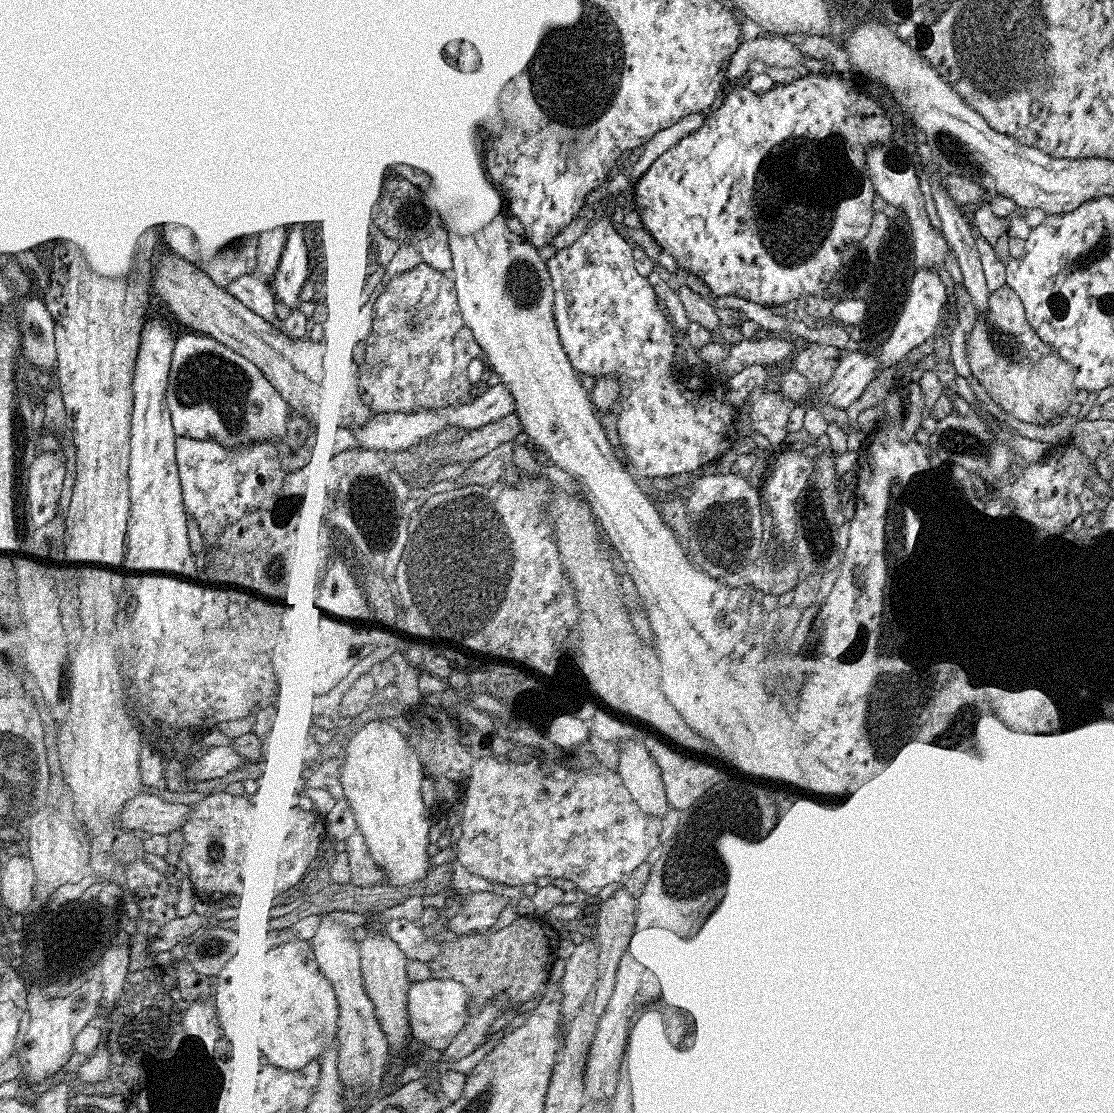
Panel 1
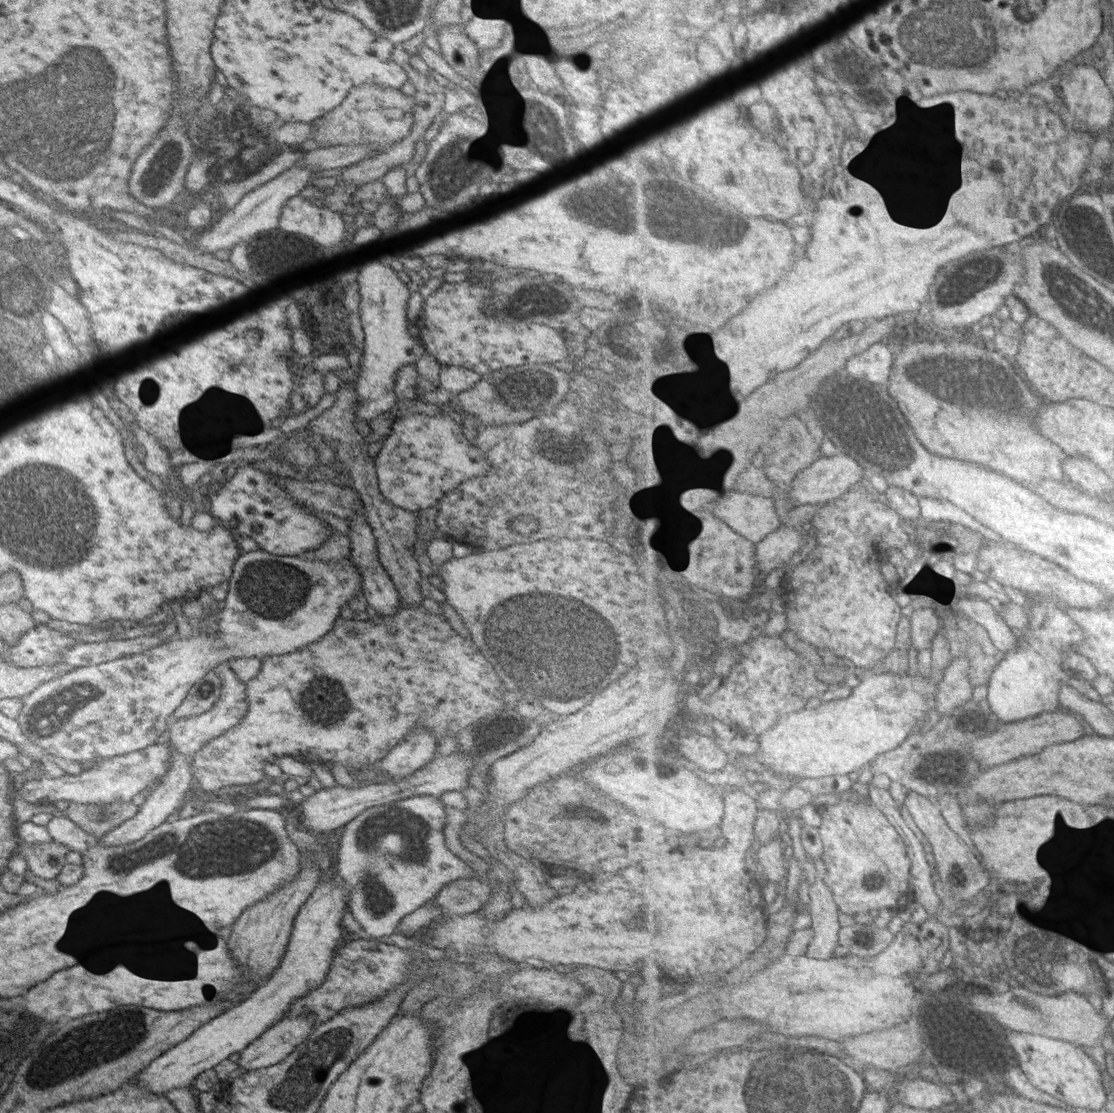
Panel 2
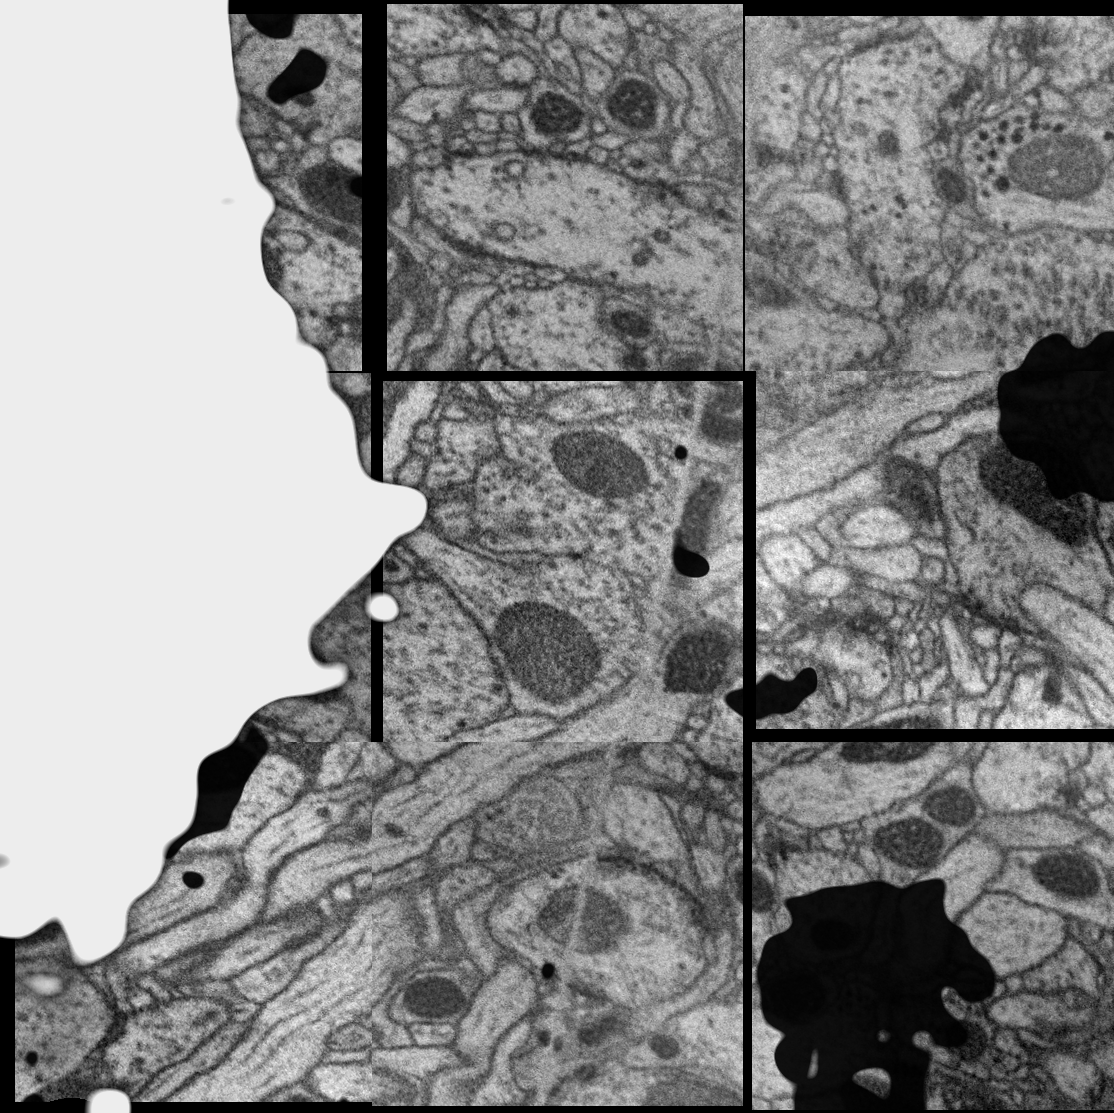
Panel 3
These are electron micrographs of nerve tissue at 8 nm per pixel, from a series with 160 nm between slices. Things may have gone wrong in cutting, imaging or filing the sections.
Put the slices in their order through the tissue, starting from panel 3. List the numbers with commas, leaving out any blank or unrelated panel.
3, 2, 1

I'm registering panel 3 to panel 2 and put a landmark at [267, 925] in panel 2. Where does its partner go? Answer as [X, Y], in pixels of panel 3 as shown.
[214, 852]

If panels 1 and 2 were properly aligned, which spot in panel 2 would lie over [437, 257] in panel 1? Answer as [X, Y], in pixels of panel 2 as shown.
[244, 680]

